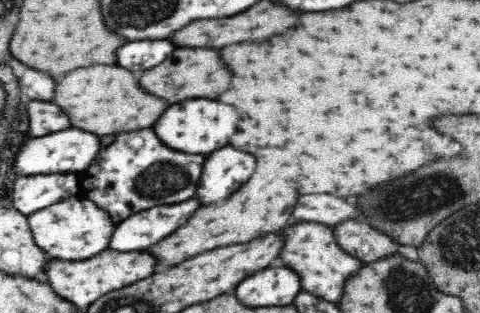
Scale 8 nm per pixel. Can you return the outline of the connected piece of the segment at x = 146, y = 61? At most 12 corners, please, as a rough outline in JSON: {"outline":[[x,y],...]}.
{"outline":[[171,40],[127,42],[119,66],[149,70],[177,46]]}

